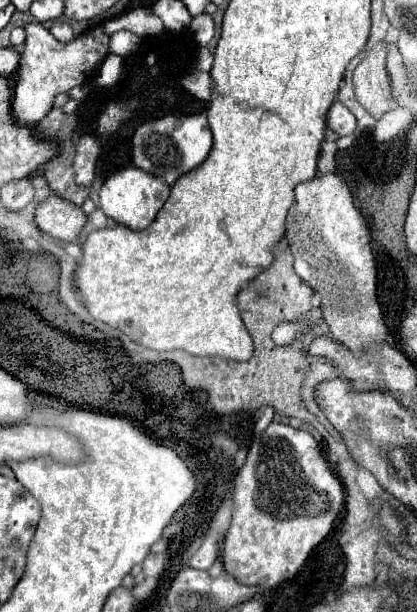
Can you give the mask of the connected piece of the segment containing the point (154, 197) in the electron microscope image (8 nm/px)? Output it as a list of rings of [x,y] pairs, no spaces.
[[[124,168],[124,172],[112,174],[102,190],[100,190],[100,208],[108,218],[112,218],[116,224],[124,224],[130,230],[144,230],[152,224],[164,202],[168,200],[170,188],[168,184],[160,184],[156,176],[148,176],[148,172],[140,172],[140,168]]]

